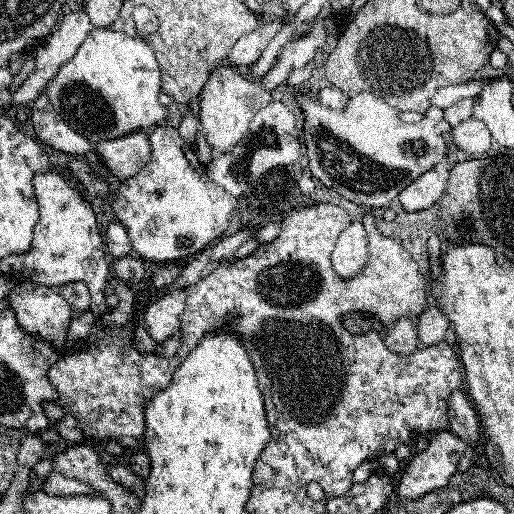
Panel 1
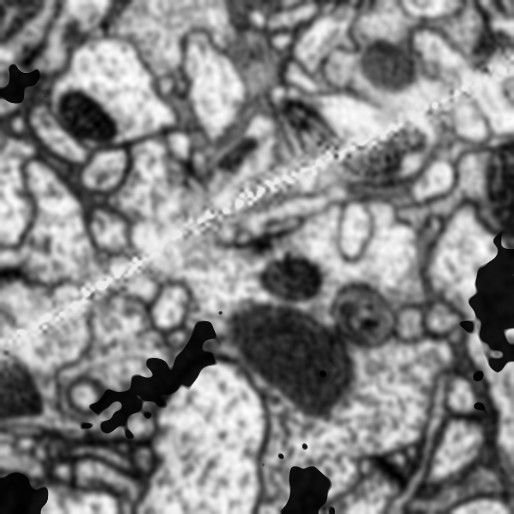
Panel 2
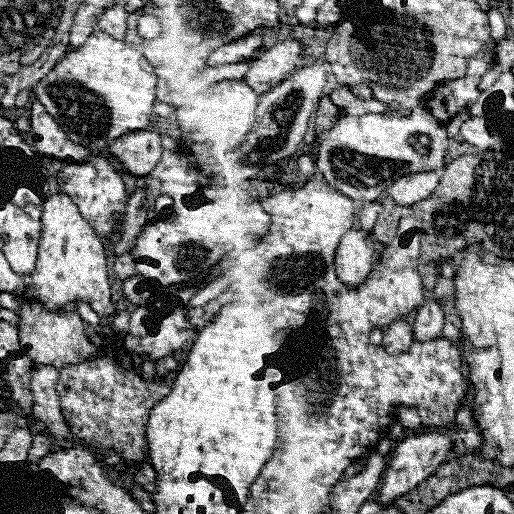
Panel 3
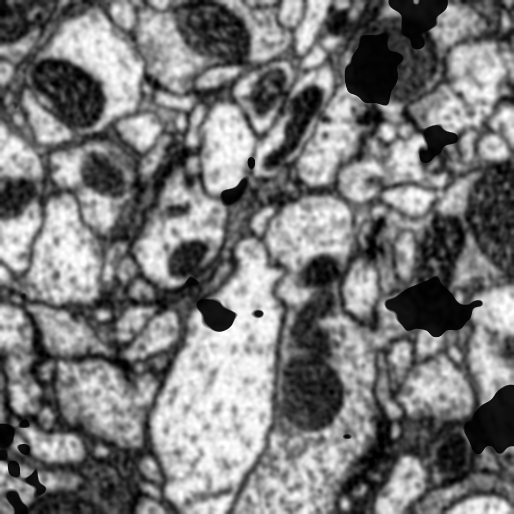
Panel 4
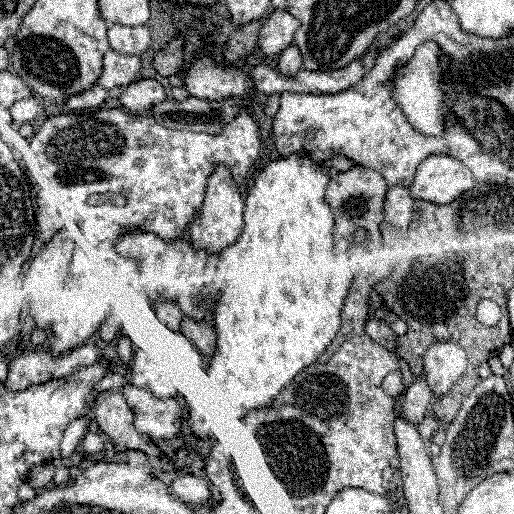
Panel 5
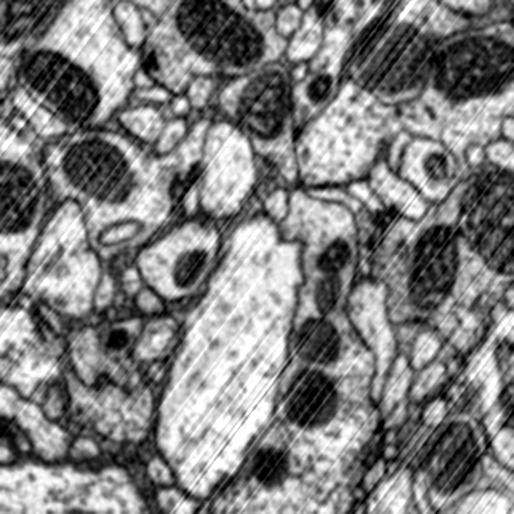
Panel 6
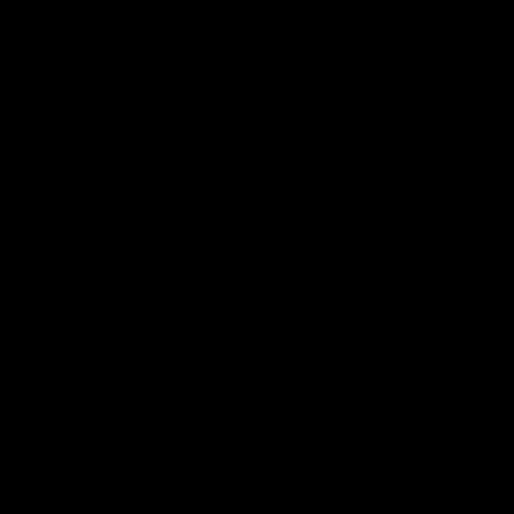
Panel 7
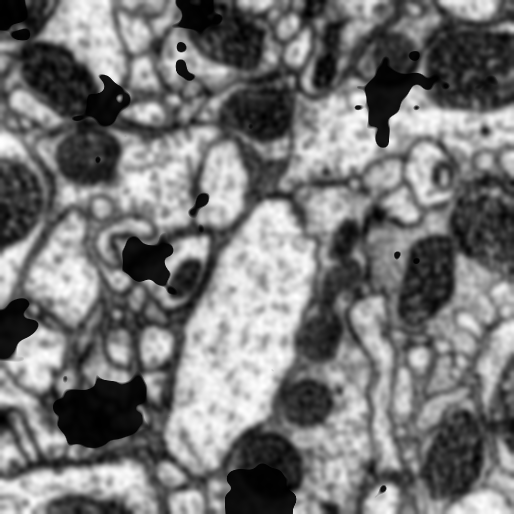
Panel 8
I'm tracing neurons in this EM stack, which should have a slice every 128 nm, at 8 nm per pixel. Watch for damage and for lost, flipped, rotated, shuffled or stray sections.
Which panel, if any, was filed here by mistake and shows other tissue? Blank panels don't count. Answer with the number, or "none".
none

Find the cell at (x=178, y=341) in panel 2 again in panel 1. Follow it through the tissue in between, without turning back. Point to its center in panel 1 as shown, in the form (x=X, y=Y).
(x=169, y=348)

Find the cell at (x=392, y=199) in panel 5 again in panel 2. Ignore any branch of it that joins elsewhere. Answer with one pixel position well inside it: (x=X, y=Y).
(x=437, y=179)

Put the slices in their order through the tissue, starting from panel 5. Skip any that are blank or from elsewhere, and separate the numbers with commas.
5, 8, 6, 4, 3, 1, 2

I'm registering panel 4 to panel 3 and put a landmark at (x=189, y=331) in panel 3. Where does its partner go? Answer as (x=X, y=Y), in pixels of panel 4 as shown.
(x=186, y=321)

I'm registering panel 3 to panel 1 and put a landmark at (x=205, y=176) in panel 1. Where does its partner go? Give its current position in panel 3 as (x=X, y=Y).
(x=210, y=186)

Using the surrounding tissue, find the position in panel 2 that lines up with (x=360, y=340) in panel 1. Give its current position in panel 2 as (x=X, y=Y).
(x=366, y=337)

